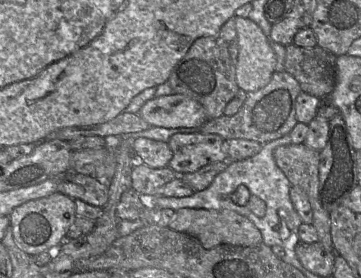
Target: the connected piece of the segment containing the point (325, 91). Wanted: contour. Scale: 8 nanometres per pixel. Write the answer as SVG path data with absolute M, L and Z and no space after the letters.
M292 43L285 47L284 71L291 74L298 81L303 92L320 99L328 97L336 83L337 56L320 46L300 47Z

